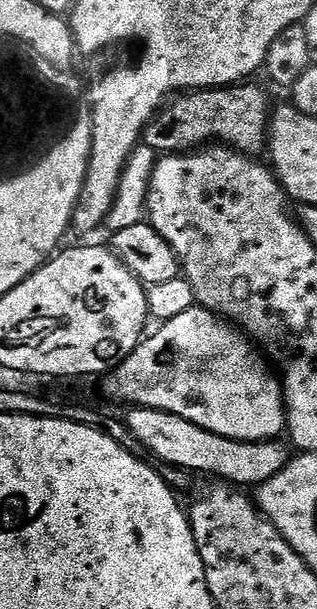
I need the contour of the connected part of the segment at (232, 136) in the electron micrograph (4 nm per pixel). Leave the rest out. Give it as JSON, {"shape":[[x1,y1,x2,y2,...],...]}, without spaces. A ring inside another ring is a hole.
{"shape":[[251,85,212,87,209,91,193,91,186,97,176,98,174,100,176,103,172,107,164,106,148,123,143,131,142,142,163,155,187,153,192,149,202,148,208,141,214,141,216,144,231,147,234,151,241,151,245,155,258,156,258,151,262,147,264,150,269,139,269,107,267,111,267,95,261,88,247,86]]}

